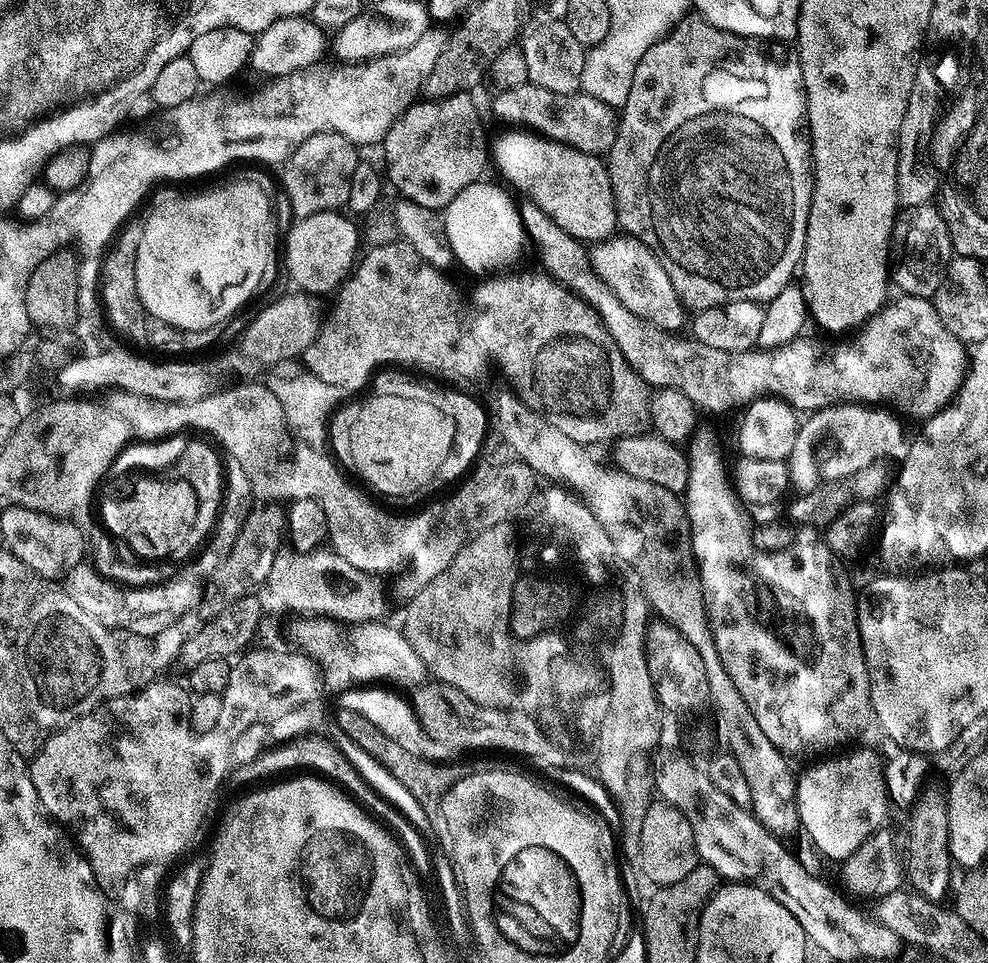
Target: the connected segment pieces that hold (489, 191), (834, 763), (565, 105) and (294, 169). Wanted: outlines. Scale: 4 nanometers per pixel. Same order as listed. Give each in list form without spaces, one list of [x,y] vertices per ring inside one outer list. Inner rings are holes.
[[[477,182],[466,186],[454,202],[442,210],[446,238],[450,238],[450,250],[453,261],[461,264],[468,272],[492,274],[497,270],[508,270],[526,248],[524,224],[520,221],[520,212],[516,202],[494,184]]]
[[[860,748],[828,760],[821,759],[820,761],[811,763],[814,764],[810,768],[806,769],[802,774],[799,773],[796,782],[796,812],[799,814],[799,825],[801,829],[804,828],[813,844],[828,858],[836,860],[836,862],[843,862],[850,854],[856,852],[862,844],[869,838],[873,833],[881,829],[885,825],[885,818],[890,809],[890,801],[888,799],[888,789],[885,786],[885,774],[884,774],[884,763],[883,757],[879,754],[879,751],[870,748]]]
[[[530,83],[514,86],[514,90],[496,92],[493,97],[492,112],[498,119],[508,124],[521,124],[521,129],[531,130],[545,141],[565,144],[593,154],[607,154],[612,149],[618,118],[613,109],[596,98],[583,94],[554,94],[554,90],[542,90],[542,86]]]
[[[337,132],[314,134],[292,151],[292,155],[282,165],[282,171],[284,171],[284,192],[288,195],[288,204],[292,207],[293,217],[299,218],[319,212],[335,212],[347,205],[350,198],[350,178],[354,178],[354,166],[358,163],[356,152],[358,152],[357,145],[352,144]]]

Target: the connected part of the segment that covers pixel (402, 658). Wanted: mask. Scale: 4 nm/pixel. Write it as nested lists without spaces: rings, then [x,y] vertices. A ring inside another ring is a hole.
[[[379,620],[355,625],[352,630],[354,632],[352,650],[344,644],[333,642],[328,650],[321,651],[318,666],[321,673],[326,674],[325,680],[324,677],[322,680],[323,691],[325,688],[331,696],[337,696],[357,686],[386,682],[382,680],[396,682],[408,688],[407,690],[414,690],[423,684],[422,676],[428,670],[424,660],[419,657],[418,652],[397,625],[394,627],[384,623],[385,621]],[[368,644],[372,644],[372,652],[368,652]],[[368,656],[372,656],[372,660],[368,660]]]

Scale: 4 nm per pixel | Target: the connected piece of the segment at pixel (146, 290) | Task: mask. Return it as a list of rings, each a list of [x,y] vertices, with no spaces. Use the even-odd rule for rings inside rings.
[[[240,180],[237,184],[228,184],[225,188],[212,188],[209,192],[200,192],[197,196],[184,196],[173,202],[169,208],[156,212],[144,220],[142,242],[138,245],[137,256],[137,294],[147,315],[161,319],[170,327],[186,331],[202,331],[216,324],[223,324],[241,311],[243,304],[255,294],[268,272],[268,263],[272,260],[272,204],[268,196],[252,180]]]

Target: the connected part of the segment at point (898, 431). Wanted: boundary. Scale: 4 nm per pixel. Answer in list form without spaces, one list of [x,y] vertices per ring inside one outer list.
[[[845,402],[805,415],[794,450],[786,461],[791,483],[800,484],[801,493],[811,492],[825,482],[845,481],[858,470],[887,461],[887,456],[907,456],[910,436],[904,433],[903,422],[880,407],[884,406]]]

